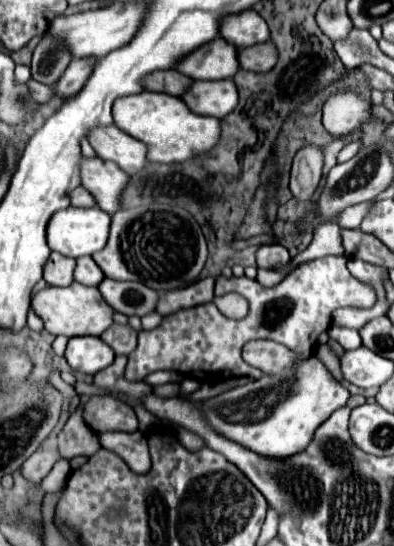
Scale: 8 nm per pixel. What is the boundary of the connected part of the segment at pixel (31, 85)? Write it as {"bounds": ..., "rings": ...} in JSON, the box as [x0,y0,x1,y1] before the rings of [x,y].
{"bounds":[28,80,52,102],"rings":[[[30,80],[30,82],[28,82],[28,90],[30,90],[30,98],[34,98],[34,100],[46,102],[46,100],[52,98],[52,94],[50,94],[52,88],[48,88],[48,86],[44,86],[44,84],[36,82],[36,80]]]}

